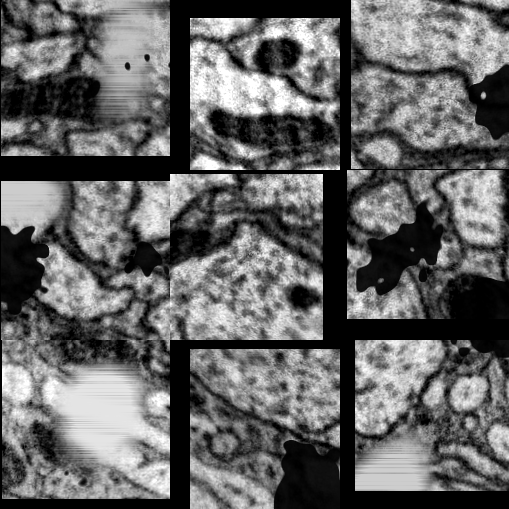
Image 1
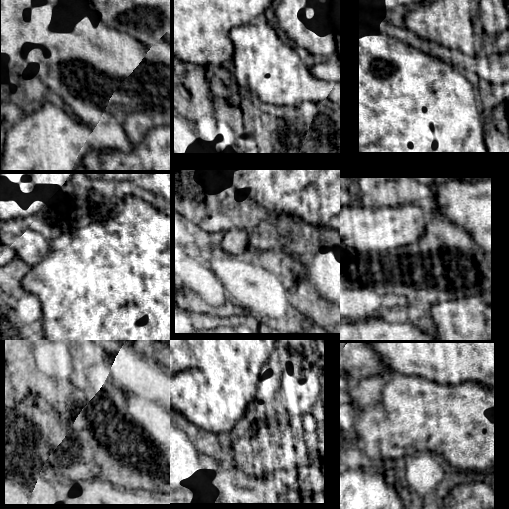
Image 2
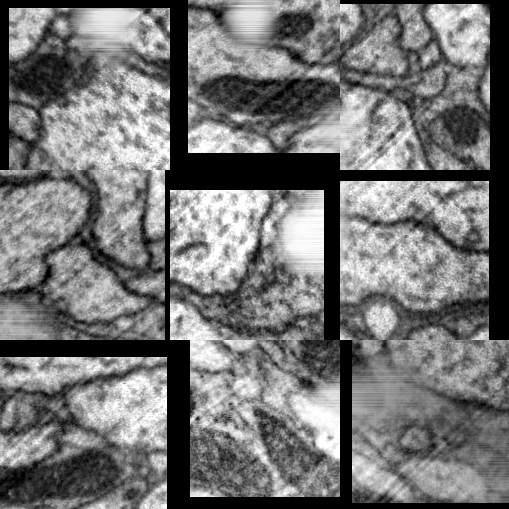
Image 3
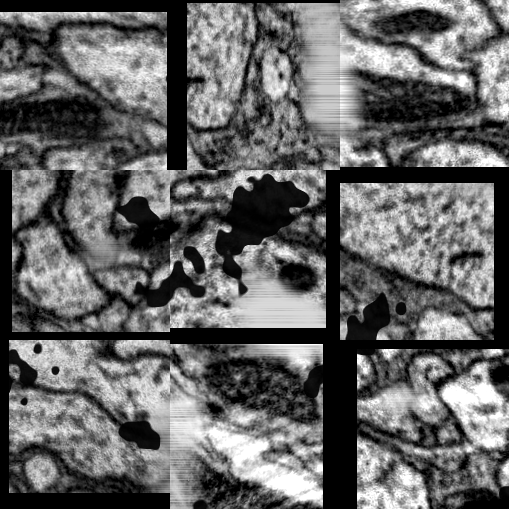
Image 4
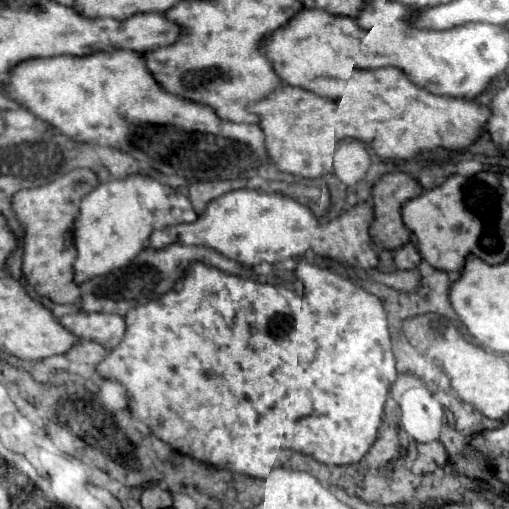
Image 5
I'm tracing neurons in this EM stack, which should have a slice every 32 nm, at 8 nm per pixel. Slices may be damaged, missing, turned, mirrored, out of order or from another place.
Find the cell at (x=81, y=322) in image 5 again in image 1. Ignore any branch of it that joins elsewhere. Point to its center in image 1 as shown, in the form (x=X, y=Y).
(x=151, y=286)

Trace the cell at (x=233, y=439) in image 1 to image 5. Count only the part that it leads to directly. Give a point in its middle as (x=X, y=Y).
(x=157, y=499)

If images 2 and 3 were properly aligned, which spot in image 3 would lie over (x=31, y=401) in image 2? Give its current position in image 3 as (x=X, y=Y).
(x=225, y=421)

